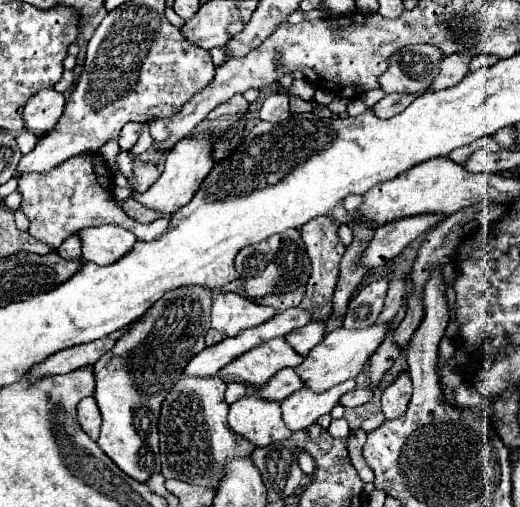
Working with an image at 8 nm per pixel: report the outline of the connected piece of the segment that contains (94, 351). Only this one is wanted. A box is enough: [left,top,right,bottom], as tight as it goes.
[31,325,131,377]

